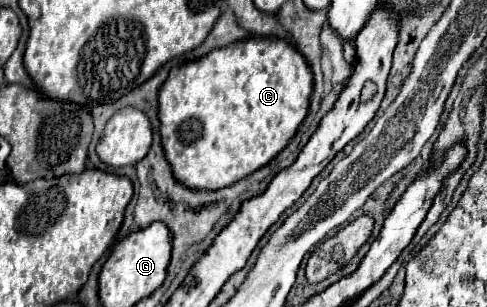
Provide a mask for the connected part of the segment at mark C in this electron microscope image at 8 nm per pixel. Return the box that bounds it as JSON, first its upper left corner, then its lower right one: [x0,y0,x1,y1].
[160,38,312,190]

